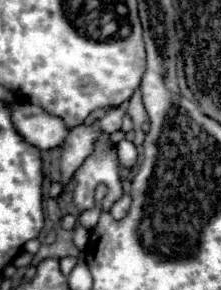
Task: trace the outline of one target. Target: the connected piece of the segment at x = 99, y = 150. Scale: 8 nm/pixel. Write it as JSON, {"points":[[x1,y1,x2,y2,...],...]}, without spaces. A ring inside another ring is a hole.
{"points":[[99,134,93,152,75,170,73,182,73,202,81,212,91,210,95,206,109,212,111,206,123,196,117,144,111,144,109,134],[99,186,105,186,105,196,101,200,97,200]]}

